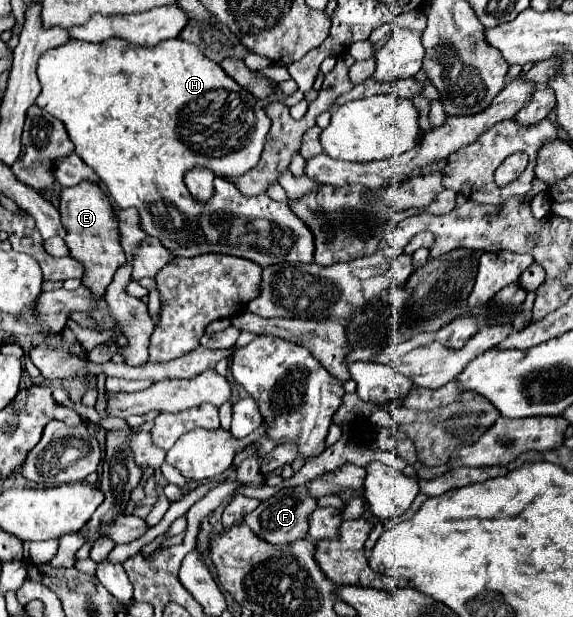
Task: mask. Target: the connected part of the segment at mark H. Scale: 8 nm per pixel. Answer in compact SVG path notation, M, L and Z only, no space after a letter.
M176 37L176 39L168 39L162 41L156 47L140 47L140 45L132 45L124 39L106 39L102 43L86 43L86 41L76 41L70 39L66 45L56 47L46 51L40 61L38 61L38 79L42 85L42 93L38 95L36 103L46 109L48 113L52 113L56 119L64 121L70 139L76 145L76 153L82 157L82 161L86 165L90 165L94 169L94 173L100 177L100 181L106 185L106 189L110 191L114 203L118 205L118 209L128 209L128 207L136 207L140 213L140 225L142 229L152 235L158 237L168 249L172 247L176 257L194 257L194 255L202 255L202 253L226 253L226 255L238 255L244 259L252 259L254 263L268 267L274 263L282 263L282 261L298 261L298 255L302 255L304 263L312 263L312 255L316 251L316 245L312 243L312 231L308 231L308 225L286 205L284 202L278 202L271 199L267 194L258 195L256 197L246 197L234 187L232 181L228 181L221 176L214 179L214 197L208 203L198 203L192 199L192 195L188 195L186 187L184 187L184 173L196 169L196 167L206 167L210 171L214 171L216 175L244 175L246 171L250 171L252 167L256 167L256 163L260 161L260 155L264 151L264 143L266 143L266 111L262 107L256 105L256 97L250 95L248 91L244 91L230 75L226 75L226 71L214 63L212 59L208 59L196 45L186 43L184 39Z

